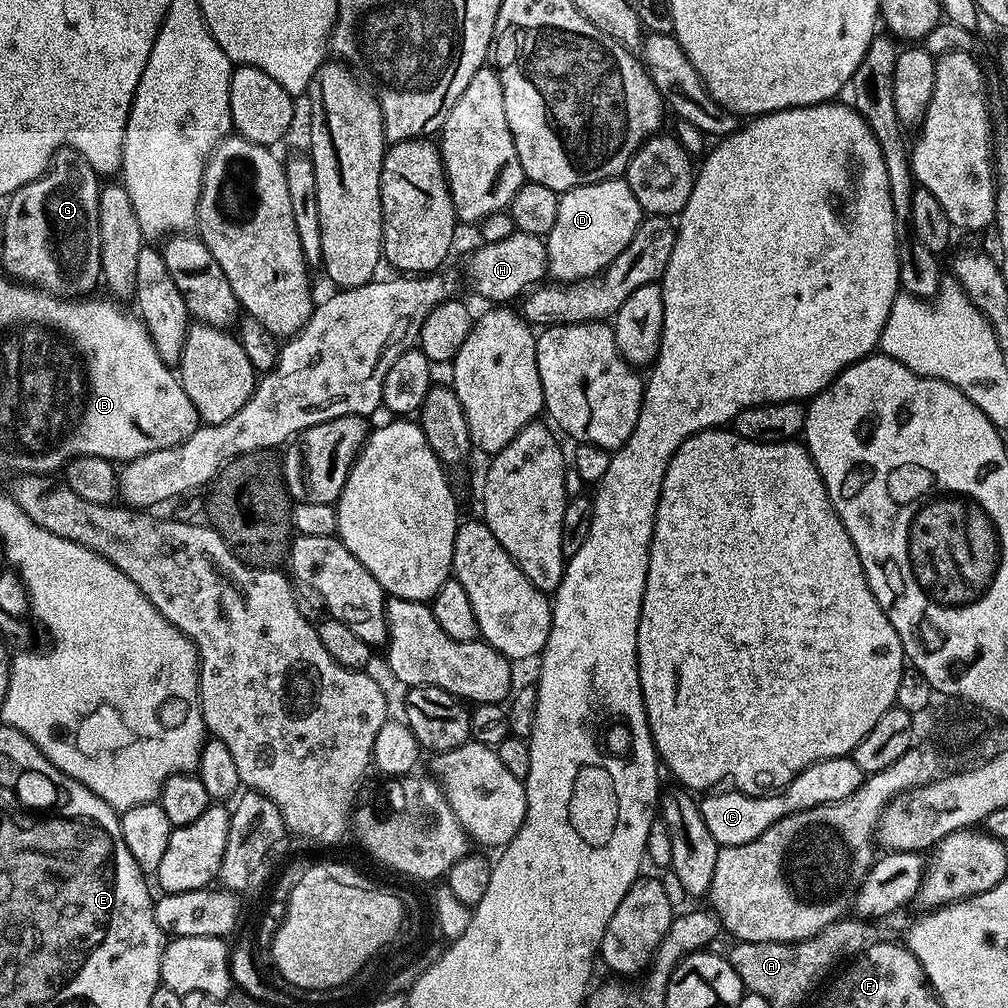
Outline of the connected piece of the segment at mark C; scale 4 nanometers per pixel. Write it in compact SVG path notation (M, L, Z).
M846 755L838 758L826 758L822 762L814 762L810 766L806 766L806 770L797 774L784 788L762 796L752 796L748 792L739 790L731 790L732 792L712 790L705 795L708 796L705 800L699 801L702 822L706 822L706 830L710 830L714 842L721 848L742 846L746 842L754 842L754 838L766 834L766 830L770 830L770 826L774 826L774 822L778 822L790 814L798 814L802 810L810 810L814 806L826 806L826 802L842 802L842 798L850 798L850 794L854 794L854 790L858 790L858 786L862 786L865 775L866 773L862 770L858 770L858 762L854 762L851 755Z

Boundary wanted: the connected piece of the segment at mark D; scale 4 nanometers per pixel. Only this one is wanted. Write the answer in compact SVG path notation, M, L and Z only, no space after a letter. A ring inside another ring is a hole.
M613 178L599 180L582 186L574 186L568 192L559 193L558 218L554 221L554 230L546 238L548 245L548 276L556 282L573 280L589 280L598 276L626 246L630 246L630 238L638 230L642 219L642 209L638 198L634 198L634 190L630 190L627 179Z

